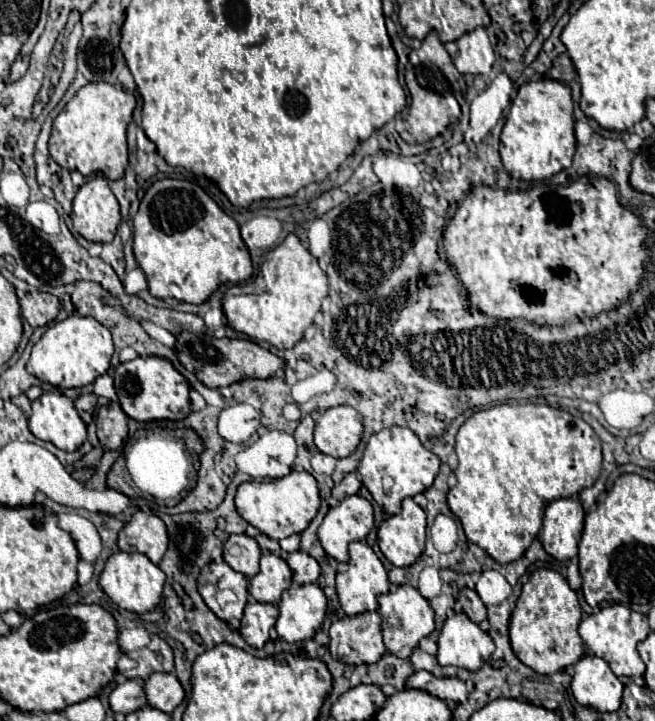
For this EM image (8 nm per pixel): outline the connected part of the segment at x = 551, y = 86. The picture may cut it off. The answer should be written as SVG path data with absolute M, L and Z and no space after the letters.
M536 80L520 86L500 134L504 170L518 180L546 180L560 170L570 168L574 152L576 138L570 88L556 80Z

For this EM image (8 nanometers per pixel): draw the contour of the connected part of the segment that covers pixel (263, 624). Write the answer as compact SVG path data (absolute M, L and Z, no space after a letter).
M260 602L246 604L240 628L242 638L254 648L262 648L270 640L270 628L274 626L276 618L278 608L274 604L260 604Z

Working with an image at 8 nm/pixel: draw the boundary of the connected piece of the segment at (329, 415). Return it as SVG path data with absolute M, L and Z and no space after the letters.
M346 404L328 408L314 428L314 444L332 458L350 456L362 436L362 414Z

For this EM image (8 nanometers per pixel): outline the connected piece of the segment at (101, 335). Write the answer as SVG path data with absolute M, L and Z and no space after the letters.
M68 316L66 320L50 326L34 344L26 370L38 380L56 388L82 388L92 384L98 376L106 374L110 368L112 352L112 336L106 326L90 316Z

